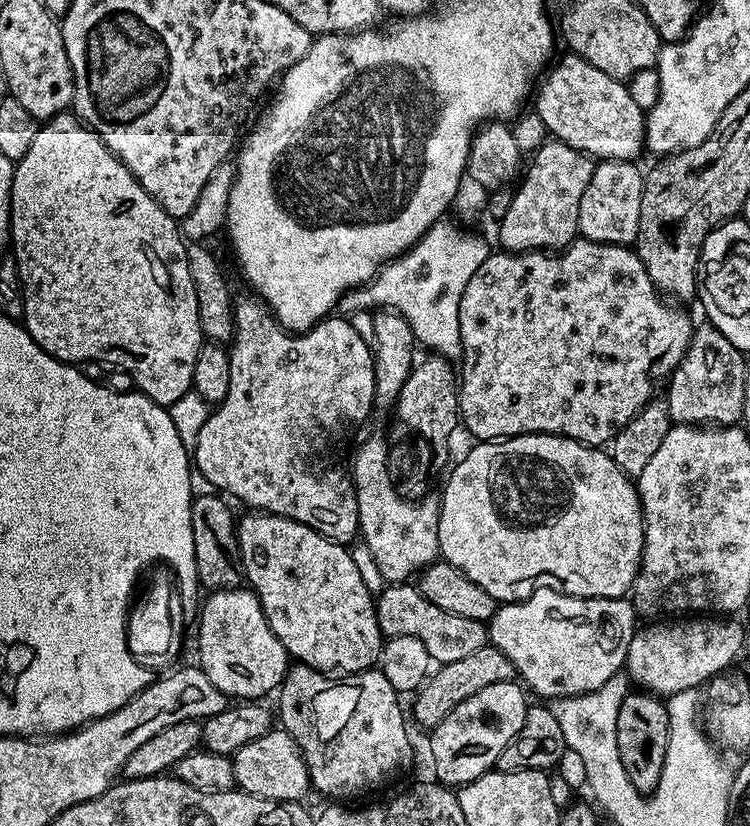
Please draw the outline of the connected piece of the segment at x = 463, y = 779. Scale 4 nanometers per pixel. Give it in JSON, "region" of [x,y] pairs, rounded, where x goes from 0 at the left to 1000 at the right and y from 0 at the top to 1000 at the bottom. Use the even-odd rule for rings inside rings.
{"region":[[[680,823],[659,826],[637,835],[637,840],[627,840],[621,850],[611,850],[611,855],[605,855],[605,860],[600,860],[600,864],[595,864],[595,869],[581,881],[575,883],[576,925],[581,929],[580,943],[585,948],[593,952],[617,952],[660,931],[669,908],[675,908],[675,903],[680,903],[691,884],[696,884],[696,874],[707,856],[707,849],[699,844],[697,837],[700,838],[700,834],[692,827]]]}

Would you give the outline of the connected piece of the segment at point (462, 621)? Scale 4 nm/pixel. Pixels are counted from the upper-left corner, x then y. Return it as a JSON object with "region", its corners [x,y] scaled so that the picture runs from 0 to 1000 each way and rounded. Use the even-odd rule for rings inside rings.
{"region":[[[528,705],[513,711],[512,715],[500,723],[499,730],[504,758],[513,771],[557,772],[557,777],[568,782],[583,805],[611,801],[611,797],[623,797],[632,792],[632,787],[652,783],[649,755],[632,753],[632,748],[615,748],[611,743],[595,743],[595,738],[584,738],[584,734],[579,734],[579,729],[568,729],[559,711],[548,706]]]}

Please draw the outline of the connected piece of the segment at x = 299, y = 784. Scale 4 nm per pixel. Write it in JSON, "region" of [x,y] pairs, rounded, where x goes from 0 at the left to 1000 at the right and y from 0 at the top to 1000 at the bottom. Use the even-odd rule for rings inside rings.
{"region":[[[364,884],[339,898],[328,898],[328,903],[323,903],[323,908],[309,915],[309,926],[315,938],[315,954],[321,959],[332,959],[335,964],[400,971],[413,959],[405,915],[400,912],[395,896],[381,885]]]}

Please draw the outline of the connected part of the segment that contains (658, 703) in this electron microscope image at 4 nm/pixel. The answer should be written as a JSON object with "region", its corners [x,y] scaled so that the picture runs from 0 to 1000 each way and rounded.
{"region":[[[857,835],[839,837],[824,860],[821,887],[824,889],[824,913],[835,932],[835,942],[856,960],[867,960],[877,952],[888,923],[891,907],[891,878],[893,857],[879,841]]]}

